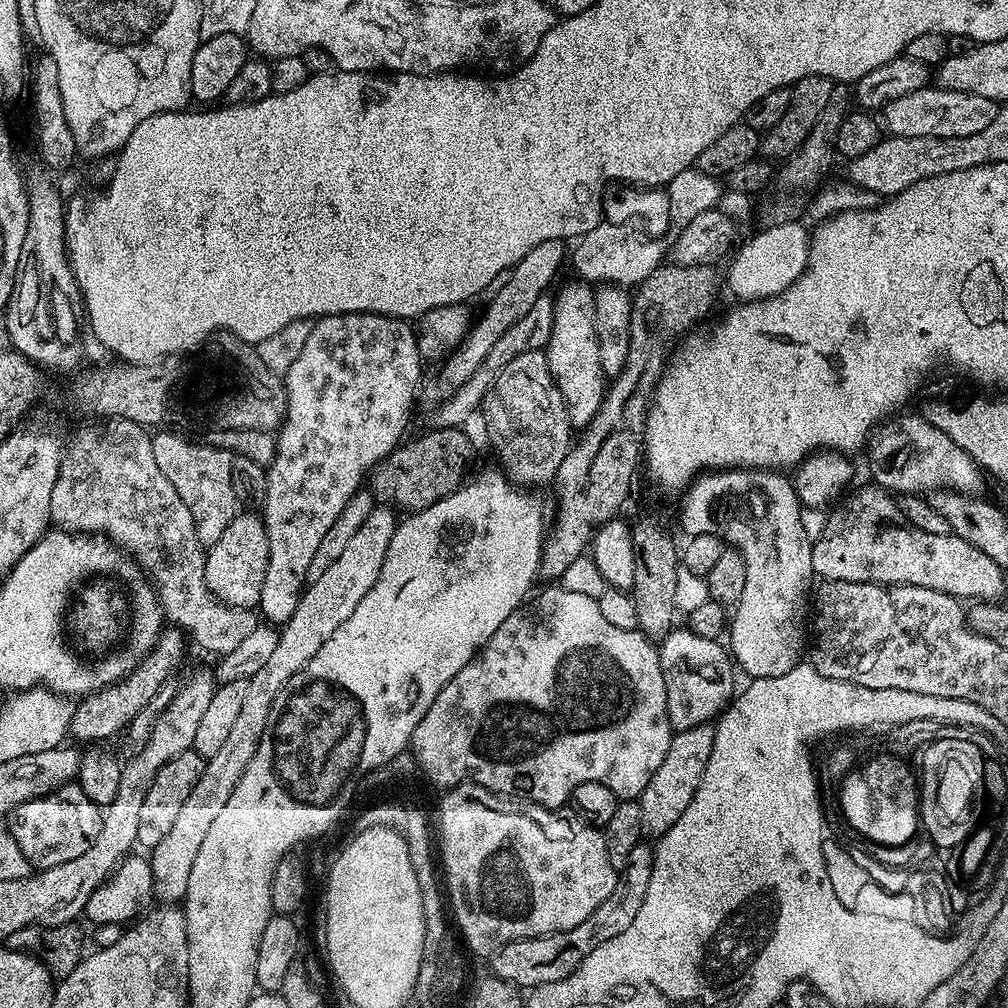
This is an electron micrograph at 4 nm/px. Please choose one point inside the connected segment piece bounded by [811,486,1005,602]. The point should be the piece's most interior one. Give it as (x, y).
(866, 539)

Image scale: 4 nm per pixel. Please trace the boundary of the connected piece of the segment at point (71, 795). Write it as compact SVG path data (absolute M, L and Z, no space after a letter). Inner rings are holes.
M73 782L49 796L16 808L10 820L10 831L31 867L43 870L62 866L62 862L70 862L86 854L86 850L94 846L94 838L98 838L101 823L102 814L98 806L86 798L79 783Z

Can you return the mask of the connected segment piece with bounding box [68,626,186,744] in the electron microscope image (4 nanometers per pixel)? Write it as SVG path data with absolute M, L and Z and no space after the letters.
M176 626L163 629L152 653L138 665L129 676L111 684L106 690L81 699L72 709L72 720L68 723L71 739L92 744L95 740L108 740L115 732L123 733L148 703L158 694L160 688L169 683L168 675L184 660L185 633Z

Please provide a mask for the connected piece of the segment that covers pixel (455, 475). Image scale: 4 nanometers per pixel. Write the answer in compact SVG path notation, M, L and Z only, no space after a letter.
M436 426L433 429L417 440L401 443L372 467L366 476L366 491L372 495L373 501L397 509L408 508L404 510L409 513L420 512L460 486L465 479L464 467L468 464L468 440L460 428Z

